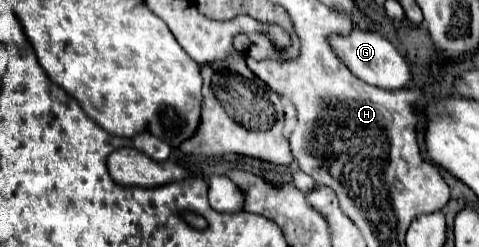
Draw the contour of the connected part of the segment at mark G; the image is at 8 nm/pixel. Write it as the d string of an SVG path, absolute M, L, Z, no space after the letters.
M353 28L351 34L347 36L333 34L329 38L329 46L341 58L341 62L345 62L345 66L349 66L349 70L361 80L365 80L367 84L373 84L385 90L397 90L397 88L405 88L411 82L411 68L405 62L405 58L397 52L397 48L391 42L387 42L377 32Z

